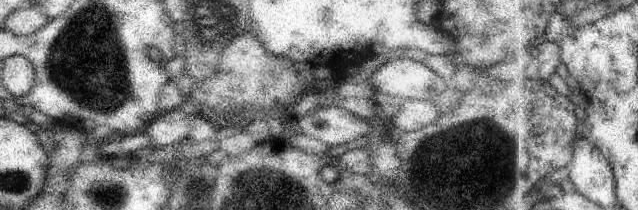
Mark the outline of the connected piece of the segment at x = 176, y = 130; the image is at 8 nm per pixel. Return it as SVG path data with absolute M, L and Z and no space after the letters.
M174 108L171 112L159 113L142 132L148 135L148 139L156 145L156 148L166 149L168 145L176 146L189 137L194 116L184 113L182 109Z

